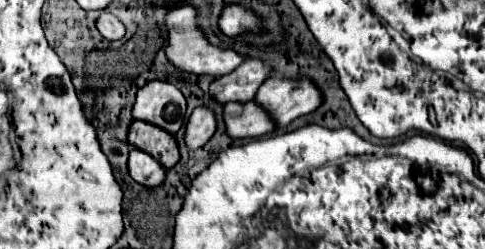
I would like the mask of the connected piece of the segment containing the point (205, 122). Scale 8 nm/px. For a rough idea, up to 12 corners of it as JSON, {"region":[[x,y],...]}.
{"region":[[197,107],[185,133],[189,149],[203,147],[217,129],[215,113]]}

